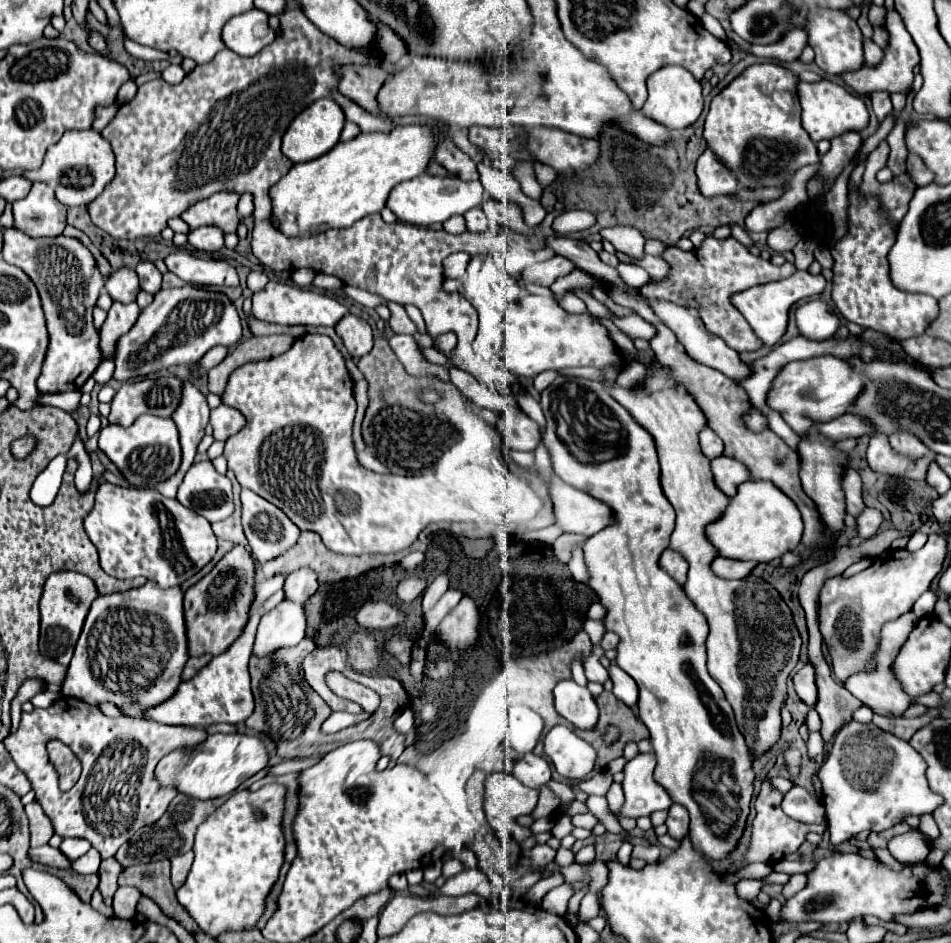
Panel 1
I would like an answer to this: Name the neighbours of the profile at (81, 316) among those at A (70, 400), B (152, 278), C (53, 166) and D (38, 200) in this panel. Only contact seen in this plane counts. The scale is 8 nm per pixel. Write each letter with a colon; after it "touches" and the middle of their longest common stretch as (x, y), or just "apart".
A: touches (60, 392)
B: apart
C: apart
D: touches (35, 237)

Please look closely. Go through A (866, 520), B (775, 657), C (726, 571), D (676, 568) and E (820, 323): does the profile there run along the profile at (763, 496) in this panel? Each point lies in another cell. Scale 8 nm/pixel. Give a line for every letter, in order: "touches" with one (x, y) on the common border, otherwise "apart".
A: apart
B: touches (713, 522)
C: touches (739, 559)
D: apart
E: apart

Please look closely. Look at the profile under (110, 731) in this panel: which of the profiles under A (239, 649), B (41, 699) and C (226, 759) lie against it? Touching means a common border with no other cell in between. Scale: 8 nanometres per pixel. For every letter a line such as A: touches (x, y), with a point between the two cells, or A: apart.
A: touches (173, 725)
B: touches (48, 706)
C: touches (168, 754)

